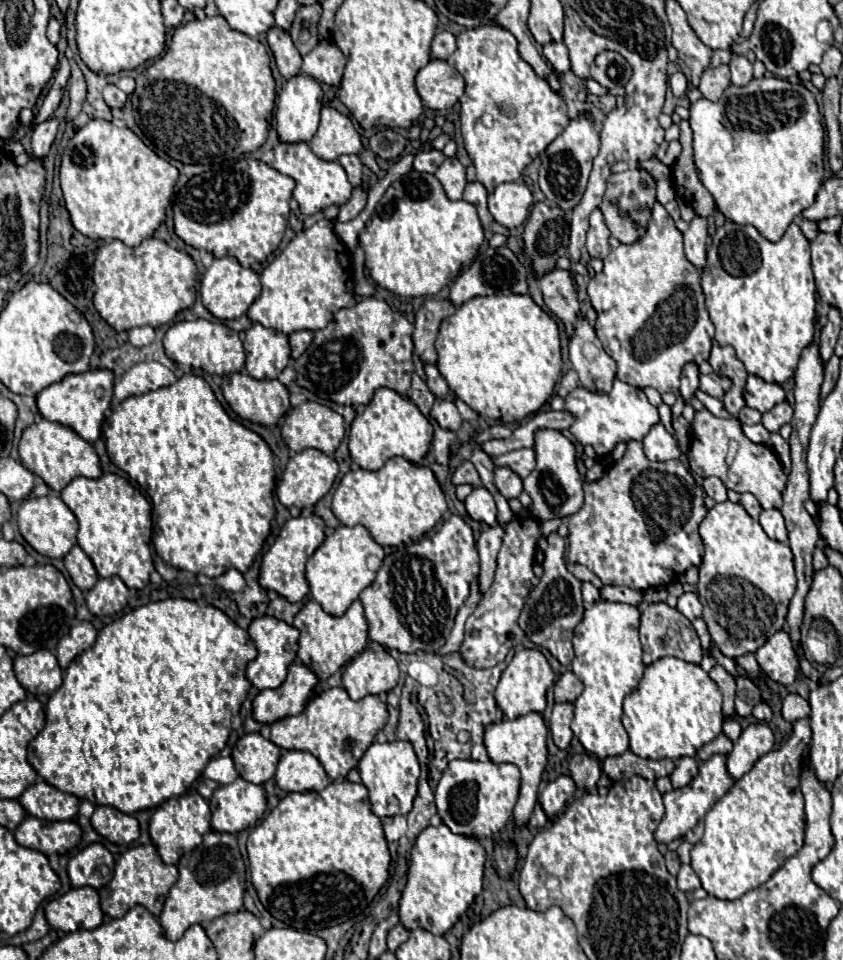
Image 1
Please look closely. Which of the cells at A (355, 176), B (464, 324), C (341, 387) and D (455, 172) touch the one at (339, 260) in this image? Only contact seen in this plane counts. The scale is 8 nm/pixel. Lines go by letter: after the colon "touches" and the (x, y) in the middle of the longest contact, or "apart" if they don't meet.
A: apart
B: apart
C: touches (334, 314)
D: apart

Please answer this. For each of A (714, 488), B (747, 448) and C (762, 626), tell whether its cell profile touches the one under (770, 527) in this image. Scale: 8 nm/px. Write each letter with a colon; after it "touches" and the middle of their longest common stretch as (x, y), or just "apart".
A: apart
B: touches (771, 508)
C: touches (768, 535)

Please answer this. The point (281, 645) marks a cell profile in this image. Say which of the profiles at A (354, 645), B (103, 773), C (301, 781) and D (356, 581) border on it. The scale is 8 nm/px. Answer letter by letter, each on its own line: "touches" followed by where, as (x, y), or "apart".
A: touches (297, 639)
B: touches (251, 659)
C: apart
D: apart

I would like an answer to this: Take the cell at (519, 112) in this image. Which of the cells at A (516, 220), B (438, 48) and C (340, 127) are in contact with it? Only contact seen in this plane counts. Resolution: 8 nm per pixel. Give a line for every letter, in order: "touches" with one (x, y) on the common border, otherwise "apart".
A: touches (503, 183)
B: touches (454, 50)
C: apart

